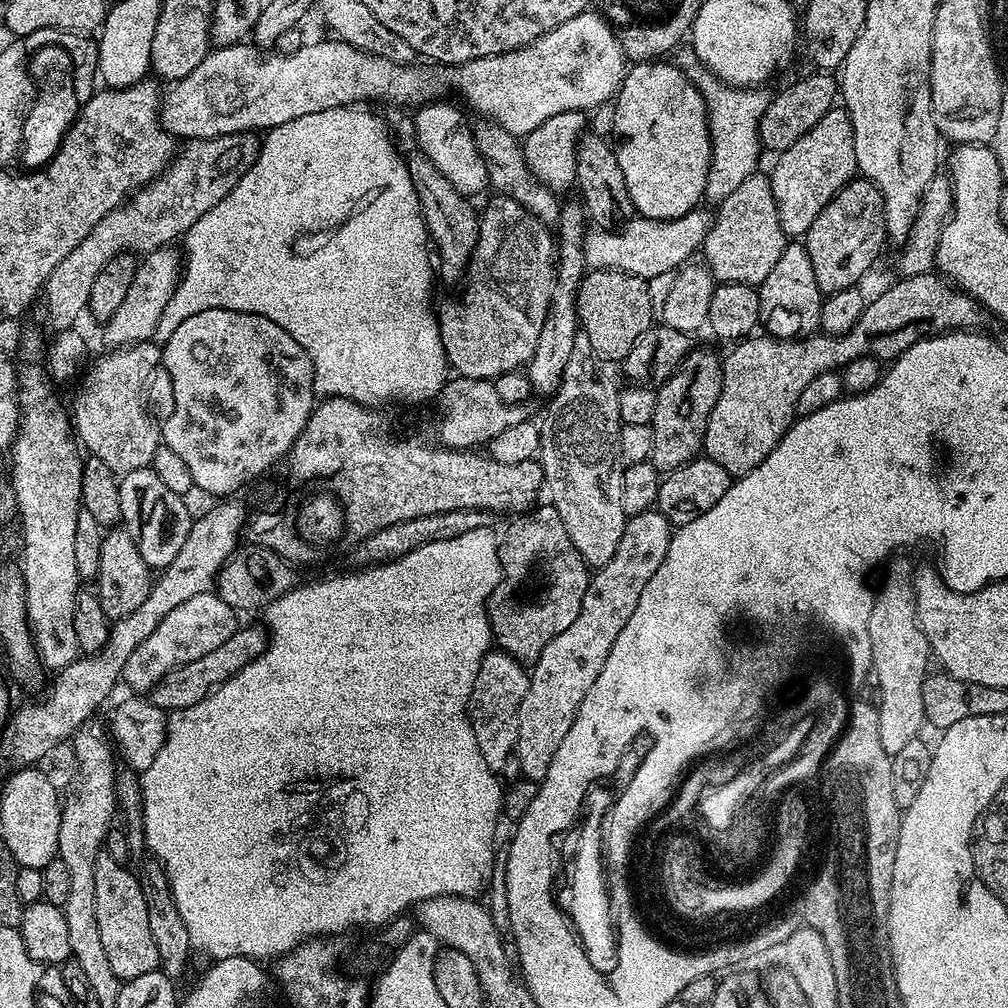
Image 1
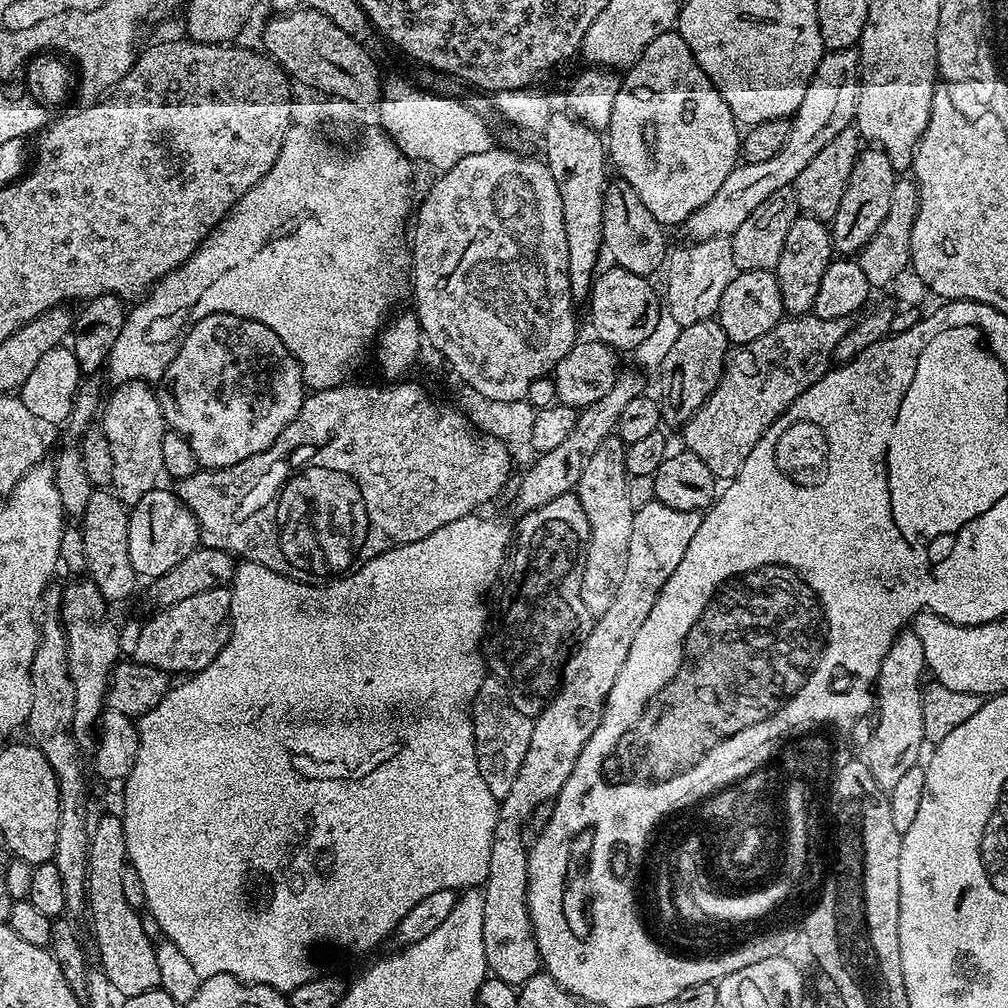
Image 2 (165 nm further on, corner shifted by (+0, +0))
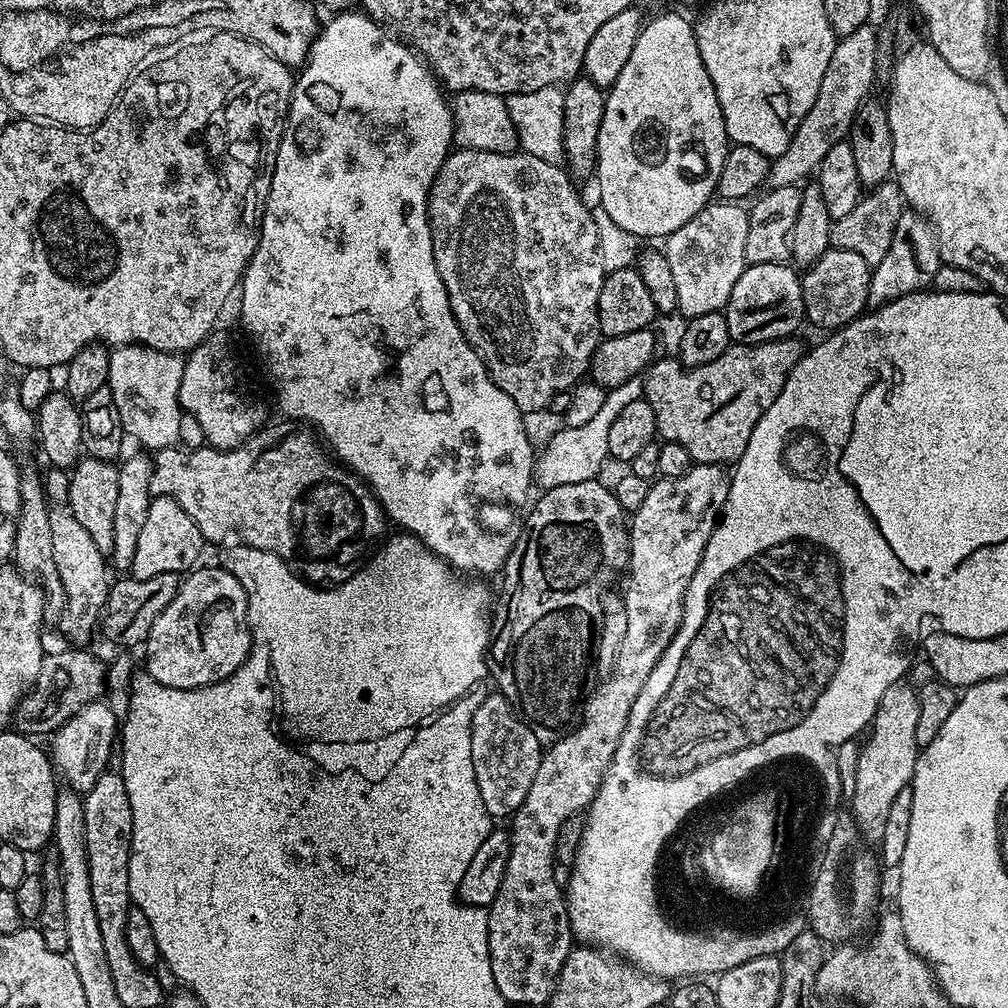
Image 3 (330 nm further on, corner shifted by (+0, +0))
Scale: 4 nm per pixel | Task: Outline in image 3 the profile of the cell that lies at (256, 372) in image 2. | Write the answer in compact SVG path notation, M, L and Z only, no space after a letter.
M219 334L207 336L187 353L180 379L180 406L202 426L205 441L214 448L236 448L265 427L268 412L256 396L240 385L240 368L232 348Z

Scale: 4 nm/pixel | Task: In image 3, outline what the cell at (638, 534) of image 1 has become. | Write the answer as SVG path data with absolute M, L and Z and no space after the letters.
M693 463L692 467L682 476L670 476L660 478L649 487L646 498L642 501L642 506L638 506L636 512L630 516L630 551L628 554L628 566L626 569L626 577L628 581L624 584L624 600L622 607L626 614L626 638L623 639L622 650L619 651L618 664L614 666L613 673L603 681L601 688L593 694L592 697L585 699L582 704L582 716L584 712L584 721L580 725L577 723L571 730L565 731L564 737L561 740L556 740L552 744L552 749L545 751L540 758L538 766L538 774L534 774L534 782L530 786L530 794L526 794L526 802L522 802L522 806L516 812L515 816L511 817L510 835L512 845L510 846L510 862L506 862L506 874L502 874L502 886L498 886L498 894L494 898L494 902L487 909L488 913L488 945L490 946L490 966L494 970L494 986L498 986L498 990L502 994L502 998L509 1005L512 1004L544 1004L547 1005L551 1001L552 993L556 991L556 981L559 977L562 966L568 960L568 955L574 947L574 937L572 927L568 921L568 902L566 899L565 889L555 880L557 861L556 861L556 844L560 838L562 826L572 816L583 813L585 809L591 805L593 798L596 797L596 792L600 788L602 778L606 774L606 770L610 766L610 762L614 758L614 750L618 750L618 742L622 738L622 730L626 730L626 722L630 718L630 710L634 706L634 698L638 698L638 690L642 690L642 686L646 686L646 678L650 678L650 670L654 670L654 666L658 662L658 658L662 658L662 654L666 650L666 646L670 646L670 642L674 638L674 634L678 630L678 626L682 622L682 610L684 609L684 595L688 586L688 580L694 574L694 570L698 570L698 562L702 562L702 554L706 550L706 542L710 542L712 532L716 528L716 521L720 519L720 513L724 510L724 503L728 497L728 482L730 472L727 467L719 464L698 464Z

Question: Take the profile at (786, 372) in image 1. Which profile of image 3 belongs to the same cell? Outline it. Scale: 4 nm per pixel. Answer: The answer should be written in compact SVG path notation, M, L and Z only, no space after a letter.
M785 338L761 344L733 343L718 358L714 358L714 362L700 364L696 368L689 368L676 358L654 359L643 373L642 379L643 399L648 400L654 410L657 433L664 436L667 443L683 446L695 463L731 465L742 458L746 442L750 442L750 434L754 434L754 426L758 426L758 418L770 410L790 370L794 370L805 351L805 345L800 345L796 338Z

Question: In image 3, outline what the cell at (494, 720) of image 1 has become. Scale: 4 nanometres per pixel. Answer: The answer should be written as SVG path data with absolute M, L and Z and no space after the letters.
M489 694L484 697L478 710L474 710L470 754L474 758L478 794L482 794L482 806L486 806L489 816L511 818L522 802L526 802L526 794L530 794L530 786L534 782L534 774L538 774L542 755L536 732L537 729L513 708L505 696Z

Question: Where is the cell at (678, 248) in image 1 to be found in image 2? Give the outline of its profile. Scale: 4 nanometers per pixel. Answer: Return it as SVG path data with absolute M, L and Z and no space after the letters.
M856 48L846 50L825 51L823 58L818 62L814 70L814 78L810 78L810 86L806 86L806 94L802 98L802 106L798 106L796 115L791 121L788 129L788 141L774 154L774 158L769 158L767 162L757 164L737 163L736 168L727 176L726 182L722 182L722 187L690 218L686 218L682 225L682 231L688 235L689 241L709 240L715 236L731 238L774 194L774 190L795 185L798 174L806 170L806 166L822 146L828 145L833 138L838 138L842 130L846 130L856 119L856 107L858 106L858 94L860 93L860 53Z

